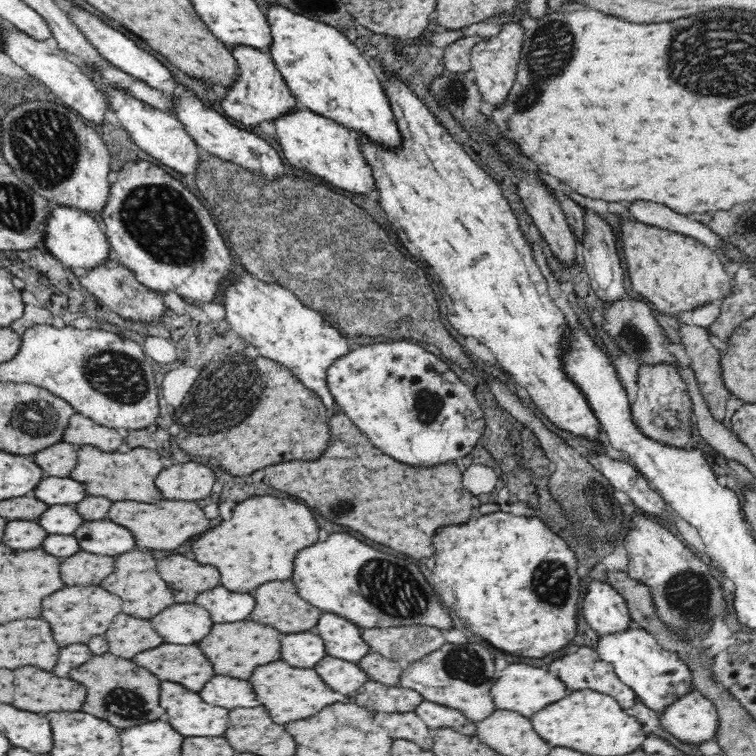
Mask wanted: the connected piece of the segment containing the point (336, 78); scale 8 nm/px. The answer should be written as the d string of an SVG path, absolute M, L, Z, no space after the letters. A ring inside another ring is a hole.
M270 3L267 8L272 34L268 53L295 96L297 107L330 117L382 147L397 149L401 136L392 107L370 60L361 49L329 24L296 14L278 3Z

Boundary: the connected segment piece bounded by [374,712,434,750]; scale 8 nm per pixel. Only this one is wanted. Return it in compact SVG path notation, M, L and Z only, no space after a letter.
M402 712L402 714L386 713L374 714L374 722L378 726L384 726L392 738L404 738L404 740L412 740L416 744L420 744L420 748L432 748L434 740L432 734L434 730L430 730L424 720L420 716L416 716L414 712Z

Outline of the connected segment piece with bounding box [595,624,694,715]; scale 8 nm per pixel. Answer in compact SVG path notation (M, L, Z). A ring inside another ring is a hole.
M636 624L623 631L599 636L595 651L604 662L613 664L619 679L636 693L636 701L643 702L659 715L663 708L694 687L691 670L679 654L667 651L652 633Z

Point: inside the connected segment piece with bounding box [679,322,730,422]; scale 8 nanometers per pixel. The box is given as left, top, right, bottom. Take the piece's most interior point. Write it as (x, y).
(705, 358)

